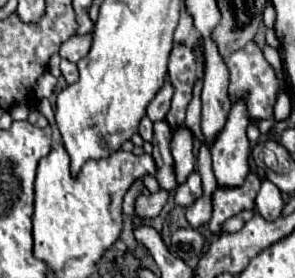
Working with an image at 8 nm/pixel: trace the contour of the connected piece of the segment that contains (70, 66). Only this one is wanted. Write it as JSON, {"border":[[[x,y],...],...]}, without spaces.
{"border":[[[62,59],[60,71],[62,71],[62,75],[64,75],[64,79],[66,79],[68,85],[70,85],[70,83],[76,83],[76,79],[78,79],[78,69],[76,69],[76,65],[74,65],[72,61]]]}

